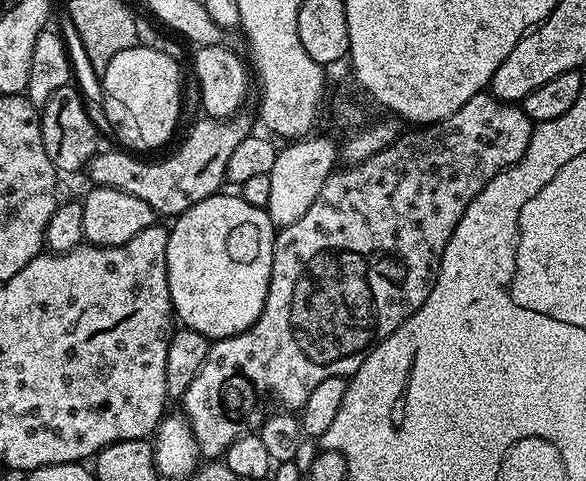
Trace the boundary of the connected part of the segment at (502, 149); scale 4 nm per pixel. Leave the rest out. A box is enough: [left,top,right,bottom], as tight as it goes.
[183,91,534,457]

